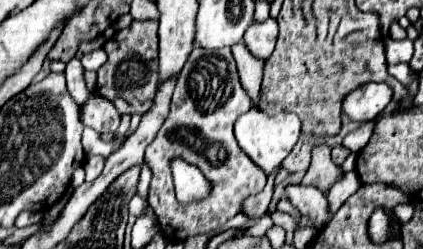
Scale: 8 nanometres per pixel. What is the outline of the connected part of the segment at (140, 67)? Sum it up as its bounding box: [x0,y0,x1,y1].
[97,20,157,114]

